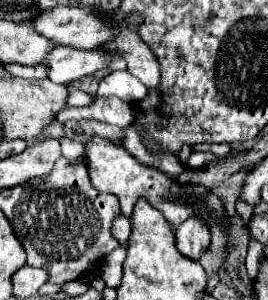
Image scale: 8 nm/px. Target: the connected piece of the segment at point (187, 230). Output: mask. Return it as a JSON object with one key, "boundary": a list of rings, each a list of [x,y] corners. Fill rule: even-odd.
{"boundary":[[[188,218],[176,228],[176,246],[182,256],[198,262],[210,244],[210,228],[202,218]]]}

